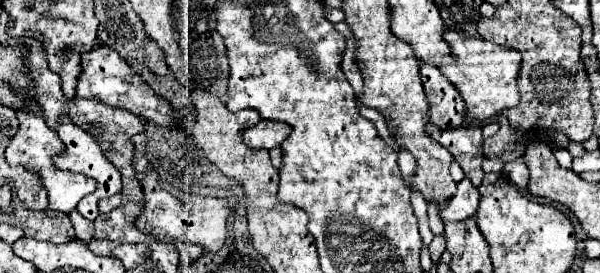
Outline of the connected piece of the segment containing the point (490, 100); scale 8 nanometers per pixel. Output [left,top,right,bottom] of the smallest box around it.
[439,30,521,120]

